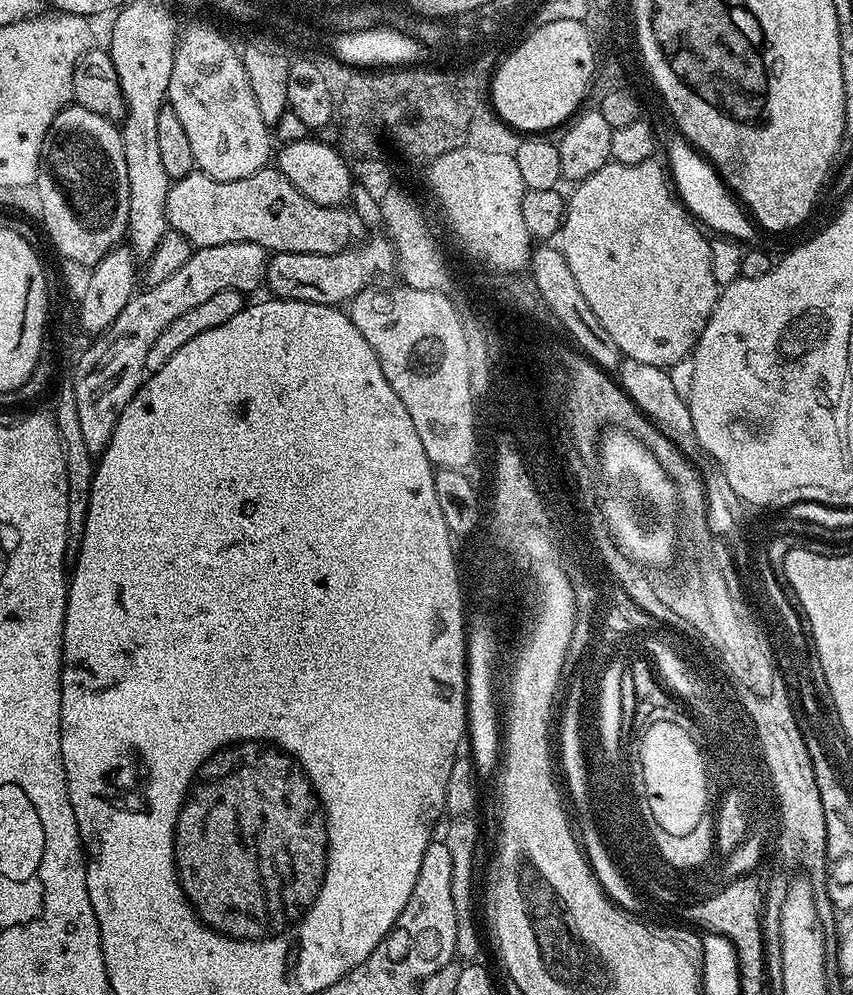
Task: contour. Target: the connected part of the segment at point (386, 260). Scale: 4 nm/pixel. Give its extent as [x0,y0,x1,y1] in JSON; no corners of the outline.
[270,234,394,305]

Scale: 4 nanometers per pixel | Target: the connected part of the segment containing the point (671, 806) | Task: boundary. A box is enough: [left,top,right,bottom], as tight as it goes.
[638,721,710,834]

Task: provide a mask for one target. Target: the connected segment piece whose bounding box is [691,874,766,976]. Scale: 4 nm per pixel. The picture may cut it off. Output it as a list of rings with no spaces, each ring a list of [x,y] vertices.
[[[749,874],[739,877],[739,880],[726,886],[722,896],[704,904],[704,907],[691,911],[691,917],[696,918],[697,929],[705,933],[722,935],[731,942],[736,951],[738,966],[744,964],[744,976],[766,976],[764,971],[764,930],[762,927],[762,905],[765,889],[755,880],[756,876]]]

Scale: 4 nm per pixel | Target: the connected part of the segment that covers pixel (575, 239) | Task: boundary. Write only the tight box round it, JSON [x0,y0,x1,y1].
[558,158,718,369]

